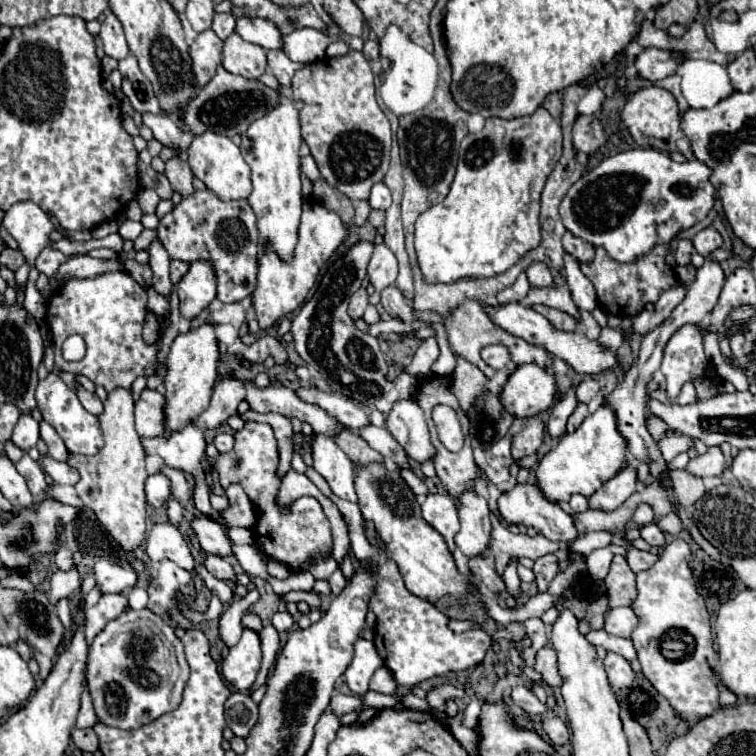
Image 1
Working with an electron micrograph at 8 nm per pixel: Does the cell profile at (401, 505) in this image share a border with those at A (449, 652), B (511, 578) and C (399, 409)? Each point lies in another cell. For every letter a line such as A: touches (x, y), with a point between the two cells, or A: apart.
A: touches (413, 592)
B: apart
C: apart

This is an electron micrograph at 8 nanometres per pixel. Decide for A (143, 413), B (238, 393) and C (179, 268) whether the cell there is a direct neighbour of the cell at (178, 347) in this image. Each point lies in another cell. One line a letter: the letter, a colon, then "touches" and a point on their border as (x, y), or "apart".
A: touches (163, 413)
B: touches (208, 402)
C: apart

